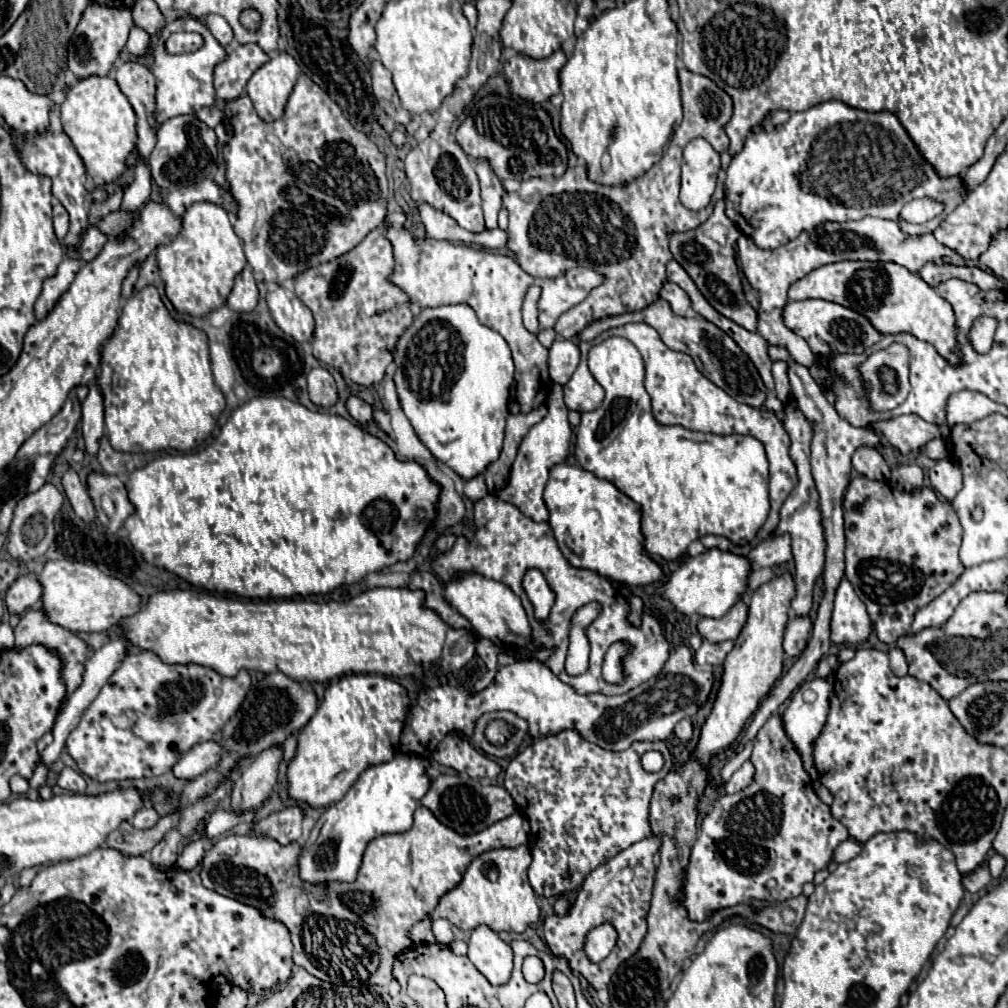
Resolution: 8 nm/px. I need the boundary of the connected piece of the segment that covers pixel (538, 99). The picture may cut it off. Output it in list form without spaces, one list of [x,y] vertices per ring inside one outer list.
[[[561,49],[539,61],[515,53],[503,63],[503,77],[517,97],[531,103],[543,103],[559,93],[559,71],[565,61],[567,57]]]

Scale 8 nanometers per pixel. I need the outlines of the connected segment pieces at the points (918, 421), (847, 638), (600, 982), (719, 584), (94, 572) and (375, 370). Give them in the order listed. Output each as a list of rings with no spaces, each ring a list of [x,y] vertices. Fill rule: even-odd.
[[[899,415],[895,419],[879,421],[873,427],[901,453],[909,453],[911,449],[917,451],[937,437],[947,441],[951,435],[951,425],[933,425],[923,421],[919,415]]]
[[[843,577],[833,601],[831,641],[837,645],[863,643],[871,633],[871,621],[863,601],[855,595],[851,583]]]
[[[653,835],[621,851],[617,857],[597,867],[587,877],[567,915],[563,917],[551,915],[543,921],[543,937],[549,951],[553,955],[565,955],[569,959],[569,965],[573,965],[573,971],[579,971],[593,985],[593,989],[607,987],[617,967],[639,949],[643,937],[647,935],[647,911],[649,911],[649,901],[653,891],[653,877],[655,877],[653,855],[659,851],[659,845],[661,845],[661,837]],[[643,847],[645,847],[645,863],[641,851]],[[601,923],[611,923],[615,927],[617,943],[605,961],[593,963],[585,955],[585,937],[591,929],[595,929]]]
[[[709,549],[697,557],[687,559],[661,587],[659,587],[659,595],[665,597],[667,601],[671,601],[675,605],[677,611],[685,613],[685,615],[701,615],[701,617],[723,617],[739,599],[741,595],[747,591],[749,587],[749,575],[751,575],[751,563],[747,557],[743,555],[735,555],[729,551],[721,551],[721,549]]]
[[[47,561],[43,573],[39,575],[43,585],[43,609],[49,609],[49,617],[57,625],[81,631],[107,631],[121,619],[135,615],[141,609],[141,597],[125,581],[105,575],[95,565],[85,565],[77,561]]]
[[[379,225],[353,251],[319,265],[317,269],[309,269],[309,273],[301,273],[301,277],[295,277],[295,295],[311,309],[315,317],[315,337],[311,341],[313,355],[325,365],[339,369],[343,377],[365,387],[381,383],[387,365],[393,361],[393,351],[399,337],[413,323],[413,307],[405,301],[405,293],[401,293],[395,285],[389,285],[387,279],[389,269],[393,269],[393,249],[385,237],[385,229],[387,225]]]

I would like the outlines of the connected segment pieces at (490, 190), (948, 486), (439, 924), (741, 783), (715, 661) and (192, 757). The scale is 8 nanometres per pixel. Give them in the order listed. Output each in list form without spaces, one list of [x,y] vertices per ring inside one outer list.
[[[477,161],[475,171],[481,181],[481,199],[483,199],[483,213],[485,213],[485,225],[487,229],[497,229],[497,215],[503,207],[503,195],[505,189],[499,181],[499,177],[489,169],[487,161]]]
[[[937,461],[935,467],[929,473],[931,485],[935,491],[939,491],[945,499],[953,499],[957,491],[963,487],[963,476],[959,469],[943,465],[943,461]]]
[[[433,919],[433,921],[431,921],[431,931],[433,931],[435,939],[437,939],[439,943],[443,943],[443,945],[449,945],[449,943],[453,941],[451,925],[449,925],[449,921],[445,921],[445,919]]]
[[[745,761],[745,763],[741,765],[741,769],[737,769],[737,771],[733,773],[733,777],[727,781],[725,791],[727,791],[727,793],[739,793],[739,791],[743,791],[745,787],[751,785],[753,775],[755,775],[753,763],[751,763],[751,761]]]
[[[703,639],[701,649],[695,653],[697,665],[721,665],[731,651],[733,641],[723,641],[723,643],[709,643]]]
[[[205,741],[205,743],[197,743],[195,747],[191,747],[173,767],[173,773],[179,779],[195,779],[199,775],[203,775],[205,771],[209,771],[211,767],[215,767],[221,759],[221,745],[217,741]]]

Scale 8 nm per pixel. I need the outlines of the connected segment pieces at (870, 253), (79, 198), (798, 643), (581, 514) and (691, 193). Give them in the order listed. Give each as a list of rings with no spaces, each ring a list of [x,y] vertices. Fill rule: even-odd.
[[[865,217],[859,221],[847,221],[847,223],[823,223],[813,231],[803,231],[799,237],[795,237],[793,241],[777,249],[759,249],[751,237],[741,235],[737,239],[737,247],[739,247],[743,273],[747,275],[751,287],[759,291],[759,299],[761,299],[757,333],[763,335],[769,345],[785,347],[791,361],[803,367],[811,367],[817,361],[817,357],[813,355],[813,351],[809,349],[803,337],[795,335],[791,329],[785,327],[781,317],[783,307],[787,305],[787,289],[795,281],[805,277],[813,269],[835,261],[847,261],[847,259],[849,261],[857,261],[857,259],[859,261],[893,261],[917,273],[925,263],[937,261],[949,255],[949,249],[939,245],[933,233],[917,235],[917,237],[905,235],[895,221],[885,221],[879,217]]]
[[[47,131],[47,133],[35,135],[33,139],[25,139],[21,145],[17,145],[17,149],[21,151],[23,163],[31,173],[47,175],[53,181],[51,193],[61,201],[61,205],[67,209],[67,213],[71,217],[69,233],[63,239],[63,247],[65,249],[77,249],[79,243],[81,243],[81,233],[87,227],[87,213],[89,213],[89,207],[91,207],[93,199],[91,199],[91,195],[89,195],[87,187],[85,187],[85,183],[87,183],[85,165],[83,165],[81,157],[77,155],[71,139],[65,133],[55,137],[51,131]]]
[[[791,617],[785,629],[785,639],[783,639],[783,649],[787,657],[799,657],[803,649],[807,647],[807,639],[811,635],[813,621],[811,617]]]
[[[555,465],[551,469],[551,477],[545,487],[543,499],[549,507],[549,525],[553,529],[553,537],[569,565],[577,569],[597,571],[597,575],[625,585],[649,585],[663,579],[663,567],[657,561],[653,561],[643,549],[641,505],[637,505],[633,499],[621,493],[611,481],[599,479],[593,473],[575,465]]]
[[[693,139],[683,149],[679,199],[687,209],[705,209],[715,189],[719,155],[705,139]]]

